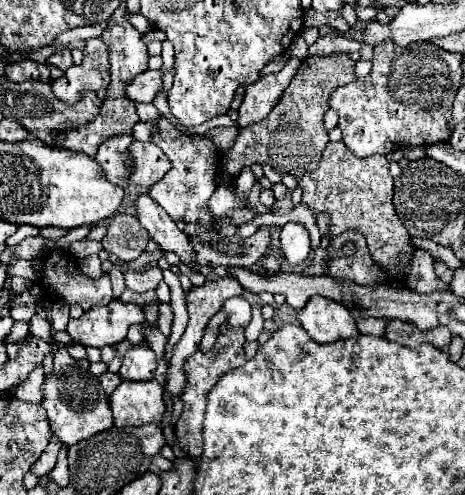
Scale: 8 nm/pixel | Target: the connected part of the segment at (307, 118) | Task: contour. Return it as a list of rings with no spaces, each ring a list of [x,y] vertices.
[[[330,54],[330,56],[308,56],[302,60],[296,76],[286,88],[284,96],[276,104],[276,108],[268,114],[268,118],[252,128],[244,128],[238,134],[230,154],[226,154],[224,164],[230,176],[238,176],[244,166],[252,164],[268,164],[282,174],[304,176],[318,168],[324,146],[328,144],[328,130],[324,128],[324,114],[330,108],[330,94],[352,82],[354,76],[354,60],[348,54]]]

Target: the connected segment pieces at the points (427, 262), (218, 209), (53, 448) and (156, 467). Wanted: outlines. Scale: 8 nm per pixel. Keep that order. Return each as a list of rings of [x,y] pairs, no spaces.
[[[416,250],[412,258],[412,274],[406,278],[406,286],[416,292],[434,292],[446,290],[448,286],[442,284],[434,272],[434,260],[426,250]]]
[[[218,186],[214,190],[214,194],[208,200],[208,210],[216,218],[228,216],[234,210],[234,194],[230,192],[228,186]]]
[[[52,436],[50,438],[50,444],[46,446],[46,450],[42,452],[42,456],[32,464],[32,472],[34,474],[38,474],[38,476],[46,476],[52,468],[54,468],[54,464],[56,464],[56,456],[58,456],[58,450],[62,448],[62,444],[60,444],[60,440],[56,440],[56,436]]]
[[[156,454],[156,456],[154,456],[154,460],[150,462],[150,472],[154,472],[154,474],[166,472],[168,468],[172,468],[172,462],[170,462],[170,460],[166,460],[162,454]]]

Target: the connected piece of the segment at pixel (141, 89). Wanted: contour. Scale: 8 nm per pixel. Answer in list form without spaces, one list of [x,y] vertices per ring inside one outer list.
[[[148,70],[140,76],[136,76],[136,80],[132,84],[128,84],[128,96],[132,100],[144,102],[144,104],[150,104],[160,90],[162,90],[162,72],[160,70]]]

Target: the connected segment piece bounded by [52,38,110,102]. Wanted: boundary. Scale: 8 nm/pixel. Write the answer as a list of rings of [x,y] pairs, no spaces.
[[[90,38],[84,48],[84,60],[78,66],[70,66],[64,76],[52,82],[54,94],[64,102],[76,102],[82,90],[102,90],[110,84],[108,72],[108,48],[102,40]]]

